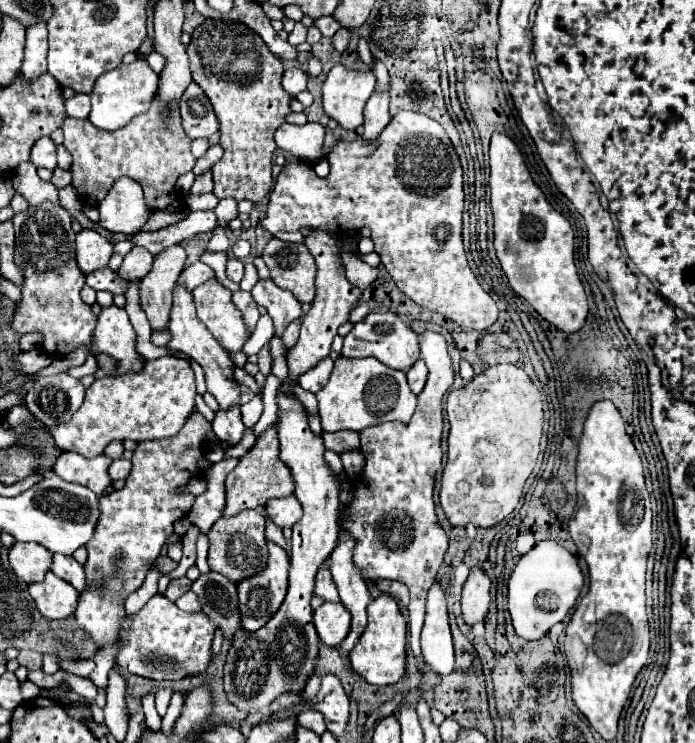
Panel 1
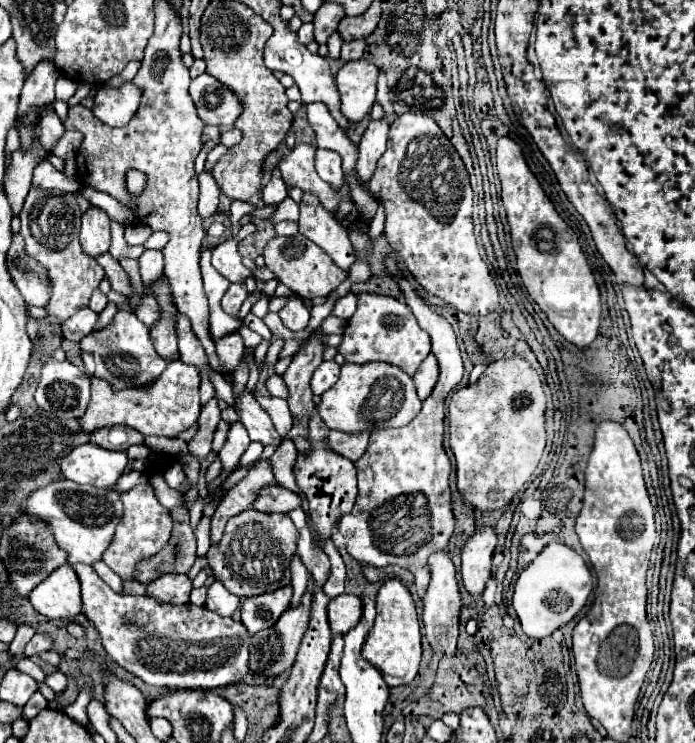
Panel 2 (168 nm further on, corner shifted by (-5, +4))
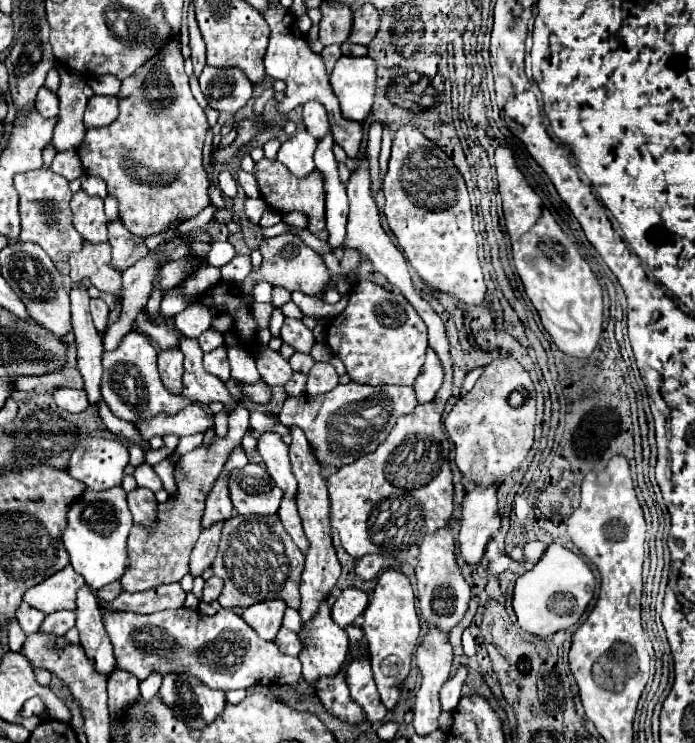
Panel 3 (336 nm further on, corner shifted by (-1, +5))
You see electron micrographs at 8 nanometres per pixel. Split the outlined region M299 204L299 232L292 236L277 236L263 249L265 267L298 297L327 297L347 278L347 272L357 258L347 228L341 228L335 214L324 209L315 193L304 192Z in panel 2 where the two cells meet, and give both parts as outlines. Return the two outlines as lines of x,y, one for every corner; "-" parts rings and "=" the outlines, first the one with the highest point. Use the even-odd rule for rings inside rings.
304,192
299,204
299,233
323,249
340,270
347,271
357,258
347,228
341,228
335,214
324,209
315,193
=
299,232
292,236
270,239
263,249
263,257
266,261
265,267
276,274
277,282
301,298
327,297
347,278
347,271
340,270
323,249
310,239
305,239

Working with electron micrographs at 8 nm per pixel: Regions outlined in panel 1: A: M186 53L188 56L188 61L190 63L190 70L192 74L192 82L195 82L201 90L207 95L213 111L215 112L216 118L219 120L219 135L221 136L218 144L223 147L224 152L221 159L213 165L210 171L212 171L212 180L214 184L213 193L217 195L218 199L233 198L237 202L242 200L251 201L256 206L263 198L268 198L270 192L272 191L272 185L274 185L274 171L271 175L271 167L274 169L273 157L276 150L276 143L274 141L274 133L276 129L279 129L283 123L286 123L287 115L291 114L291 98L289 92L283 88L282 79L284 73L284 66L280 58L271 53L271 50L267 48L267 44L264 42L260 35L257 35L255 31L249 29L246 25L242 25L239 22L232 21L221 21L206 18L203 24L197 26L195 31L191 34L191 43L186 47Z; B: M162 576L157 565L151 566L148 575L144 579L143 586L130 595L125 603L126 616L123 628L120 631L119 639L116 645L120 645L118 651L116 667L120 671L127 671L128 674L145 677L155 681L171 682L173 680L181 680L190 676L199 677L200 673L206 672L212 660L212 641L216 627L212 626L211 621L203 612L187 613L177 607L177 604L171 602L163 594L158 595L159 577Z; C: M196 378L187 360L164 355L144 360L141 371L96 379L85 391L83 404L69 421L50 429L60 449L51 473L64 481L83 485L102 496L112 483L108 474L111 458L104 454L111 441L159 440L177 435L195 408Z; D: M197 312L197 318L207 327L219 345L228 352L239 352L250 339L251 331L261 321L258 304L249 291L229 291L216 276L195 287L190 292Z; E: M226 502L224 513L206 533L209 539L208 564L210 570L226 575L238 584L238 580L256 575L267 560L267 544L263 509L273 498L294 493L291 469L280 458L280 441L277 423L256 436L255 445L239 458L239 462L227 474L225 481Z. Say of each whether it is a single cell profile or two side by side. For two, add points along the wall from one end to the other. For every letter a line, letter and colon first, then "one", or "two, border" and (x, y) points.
A: one
B: two, border (156, 594), (134, 615), (127, 617)
C: two, border (60, 452), (74, 451), (87, 457), (103, 454)
D: two, border (233, 293), (231, 295), (232, 302), (242, 314), (244, 325), (250, 331)
E: two, border (262, 509), (246, 508), (234, 514), (222, 516)

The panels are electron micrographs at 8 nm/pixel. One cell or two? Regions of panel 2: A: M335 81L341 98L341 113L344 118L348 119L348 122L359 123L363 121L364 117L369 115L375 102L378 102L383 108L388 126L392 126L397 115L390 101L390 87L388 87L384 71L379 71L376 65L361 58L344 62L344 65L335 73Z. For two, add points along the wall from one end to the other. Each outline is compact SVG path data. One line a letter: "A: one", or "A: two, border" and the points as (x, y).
A: two, border (379, 71), (375, 81), (376, 101)

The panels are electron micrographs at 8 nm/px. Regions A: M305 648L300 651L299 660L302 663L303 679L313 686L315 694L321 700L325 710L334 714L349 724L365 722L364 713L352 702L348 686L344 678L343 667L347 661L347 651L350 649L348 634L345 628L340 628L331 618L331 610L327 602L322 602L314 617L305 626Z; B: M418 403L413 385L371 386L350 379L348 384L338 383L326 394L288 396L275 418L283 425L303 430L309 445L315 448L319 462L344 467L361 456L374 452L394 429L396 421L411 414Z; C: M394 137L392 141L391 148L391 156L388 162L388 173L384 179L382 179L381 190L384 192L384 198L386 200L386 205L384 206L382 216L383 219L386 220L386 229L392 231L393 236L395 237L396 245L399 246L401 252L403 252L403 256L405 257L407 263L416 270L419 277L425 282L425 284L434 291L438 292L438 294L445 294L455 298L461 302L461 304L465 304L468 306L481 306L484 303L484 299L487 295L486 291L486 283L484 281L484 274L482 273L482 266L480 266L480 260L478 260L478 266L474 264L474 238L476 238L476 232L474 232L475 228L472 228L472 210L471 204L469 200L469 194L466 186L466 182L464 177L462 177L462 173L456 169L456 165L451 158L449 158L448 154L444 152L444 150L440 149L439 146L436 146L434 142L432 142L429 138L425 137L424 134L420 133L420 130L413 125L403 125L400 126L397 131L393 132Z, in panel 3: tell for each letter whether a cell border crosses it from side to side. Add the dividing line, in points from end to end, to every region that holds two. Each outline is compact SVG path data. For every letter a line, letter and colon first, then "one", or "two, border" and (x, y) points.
A: two, border (342, 670), (334, 676), (322, 677), (314, 686)
B: one
C: one

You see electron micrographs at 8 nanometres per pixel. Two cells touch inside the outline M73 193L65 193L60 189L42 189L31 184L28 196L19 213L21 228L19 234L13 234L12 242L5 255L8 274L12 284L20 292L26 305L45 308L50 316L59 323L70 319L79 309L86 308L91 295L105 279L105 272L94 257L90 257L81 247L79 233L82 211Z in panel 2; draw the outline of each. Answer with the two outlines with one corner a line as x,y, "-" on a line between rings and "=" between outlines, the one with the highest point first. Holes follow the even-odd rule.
31,184
22,212
19,213
19,234
25,241
25,250
28,256
45,265
52,283
52,298
45,309
59,323
70,319
79,309
86,308
94,290
105,279
104,269
80,245
82,211
76,198
73,193
42,189
=
13,234
5,262
12,284
20,292
25,304
39,308
47,307
52,298
52,283
48,269
44,264
28,256
25,241
20,234

